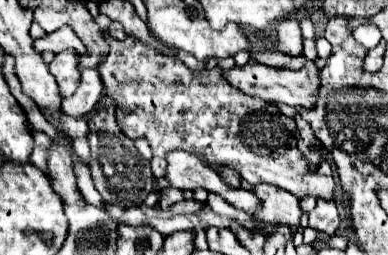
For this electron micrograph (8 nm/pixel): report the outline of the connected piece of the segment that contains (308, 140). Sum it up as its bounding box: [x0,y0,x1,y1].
[294,114,324,172]

